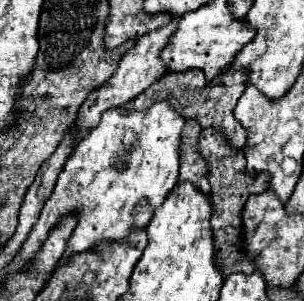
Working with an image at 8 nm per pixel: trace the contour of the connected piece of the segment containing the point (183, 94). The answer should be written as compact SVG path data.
M245 68L243 70L225 70L223 74L215 76L213 80L207 80L201 70L185 70L185 72L171 72L171 74L167 72L155 84L151 84L145 92L141 92L135 98L135 102L125 104L123 108L145 110L157 98L169 98L169 102L173 102L173 106L177 110L181 110L181 114L185 114L185 118L197 118L203 128L209 128L209 126L223 128L229 138L229 144L235 148L243 148L247 142L247 128L241 126L241 122L237 122L237 118L233 116L233 108L247 86L247 76L249 74L245 74Z

